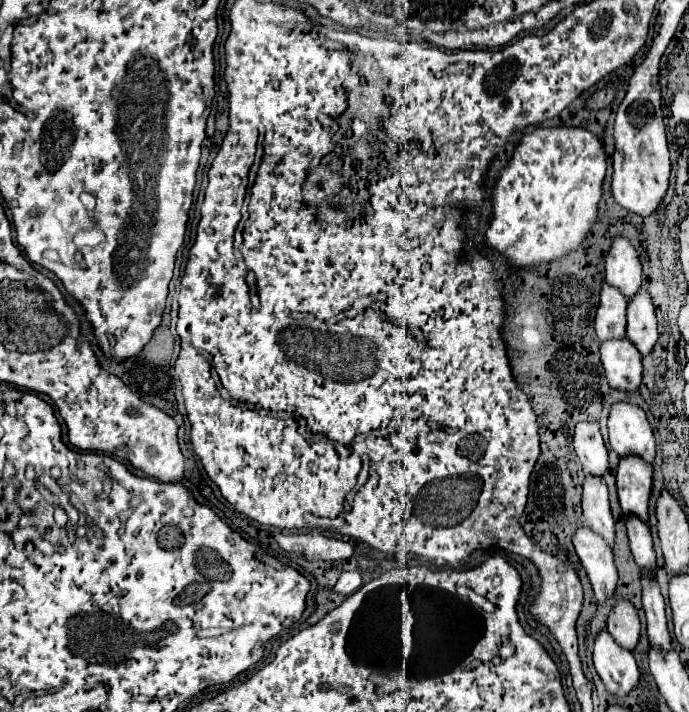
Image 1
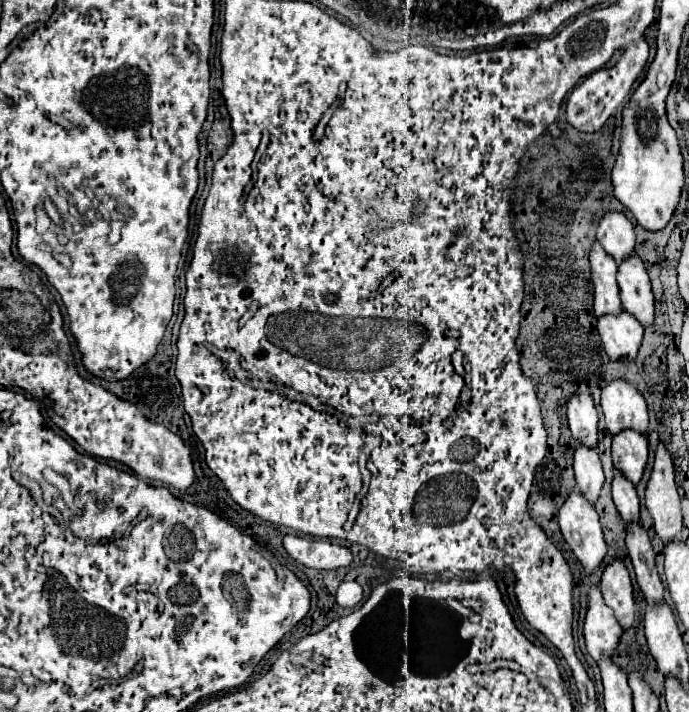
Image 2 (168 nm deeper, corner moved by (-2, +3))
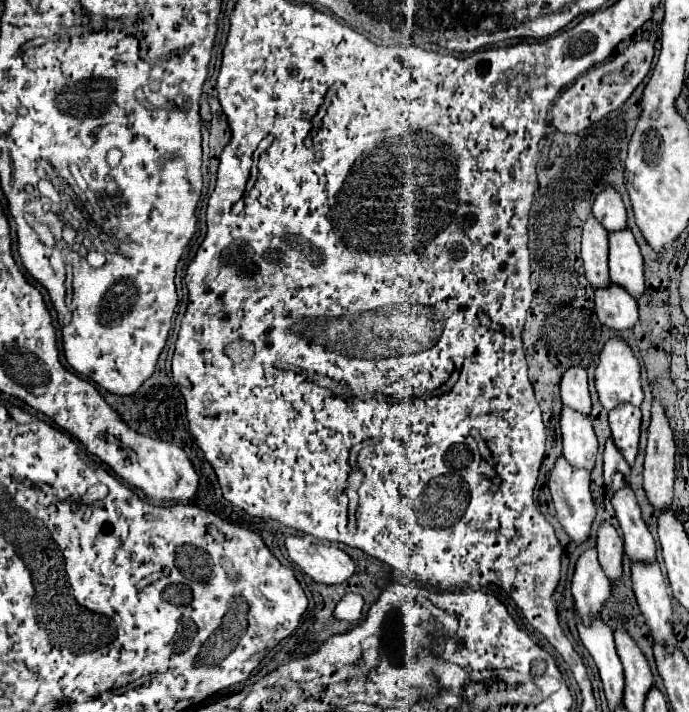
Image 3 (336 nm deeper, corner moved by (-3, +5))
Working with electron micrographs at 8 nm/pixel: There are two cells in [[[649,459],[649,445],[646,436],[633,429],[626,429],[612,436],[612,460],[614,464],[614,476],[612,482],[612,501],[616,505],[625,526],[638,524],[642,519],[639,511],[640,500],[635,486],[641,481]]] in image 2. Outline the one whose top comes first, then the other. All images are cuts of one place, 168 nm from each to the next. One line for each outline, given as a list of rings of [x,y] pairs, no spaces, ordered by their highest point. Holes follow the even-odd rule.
[[[626,429],[612,436],[614,470],[624,474],[633,485],[641,481],[649,459],[646,436],[633,429]]]
[[[614,470],[612,501],[627,527],[633,524],[641,526],[642,523],[639,511],[640,500],[635,489],[635,485],[625,479],[624,474]]]

